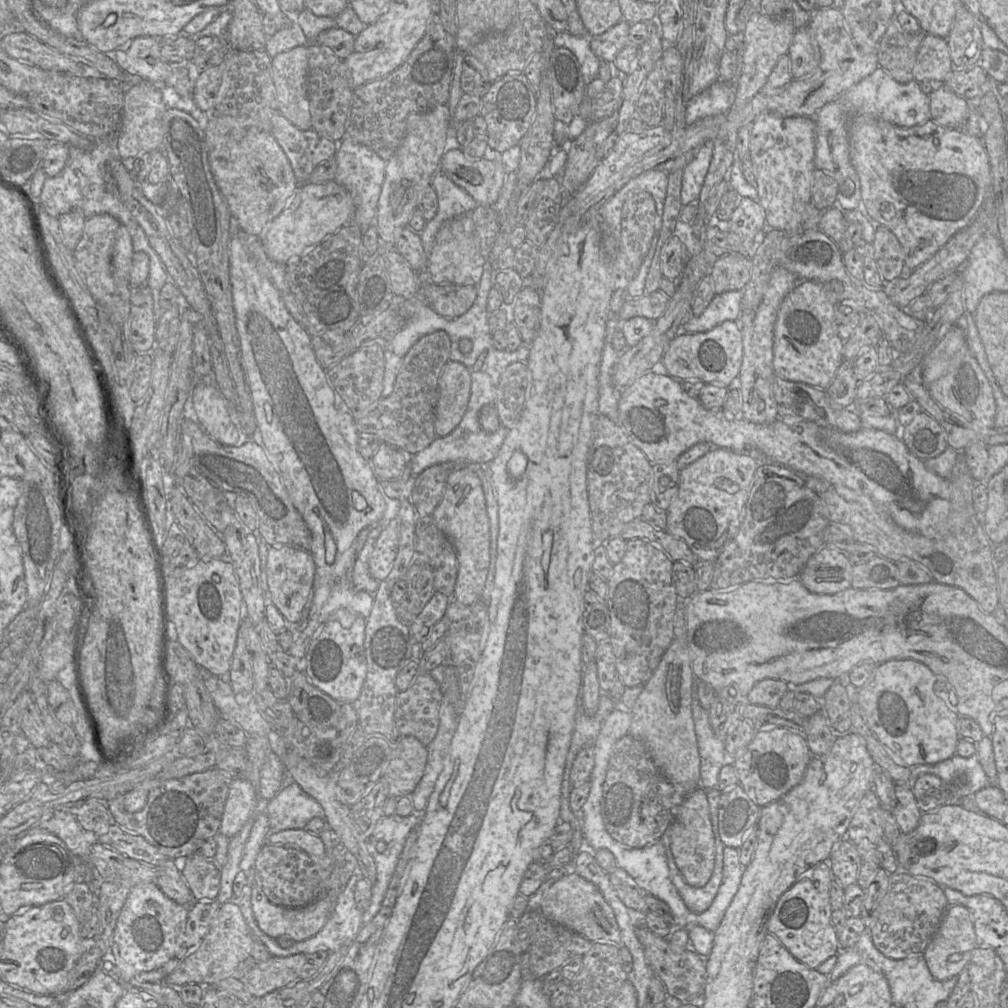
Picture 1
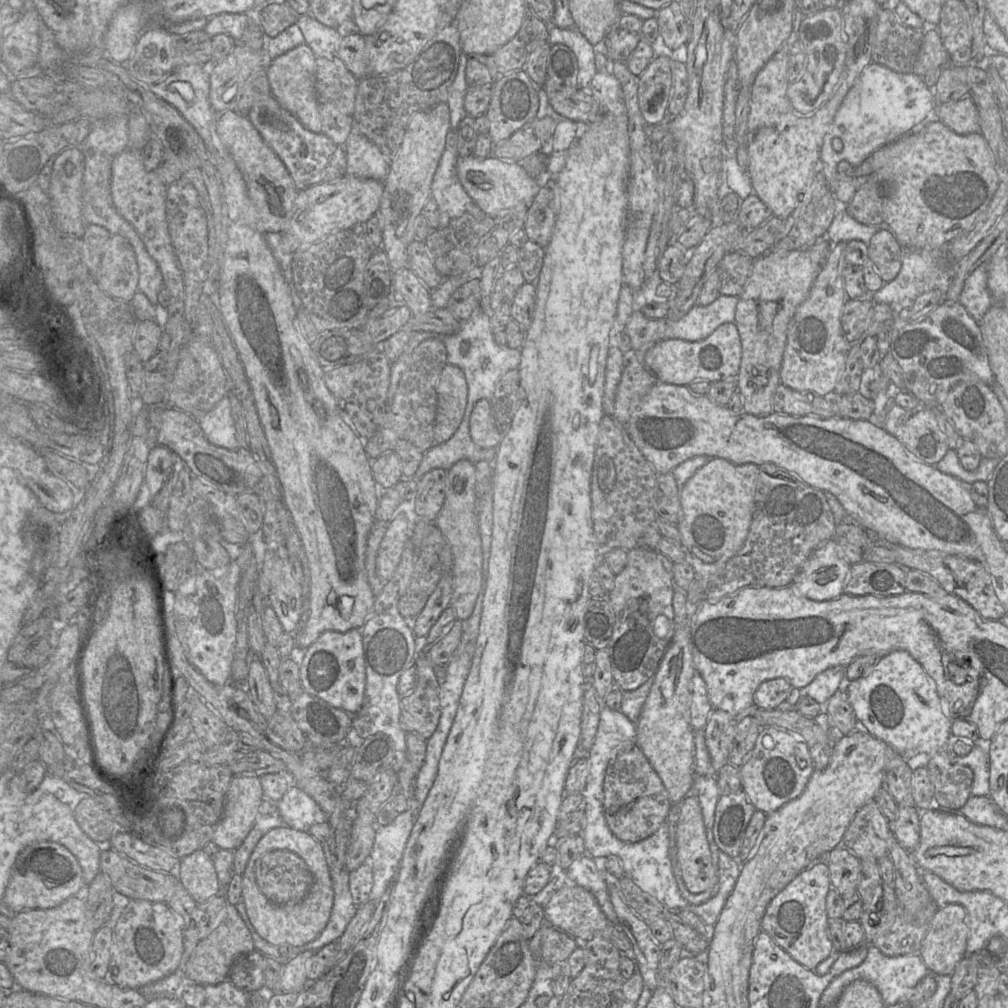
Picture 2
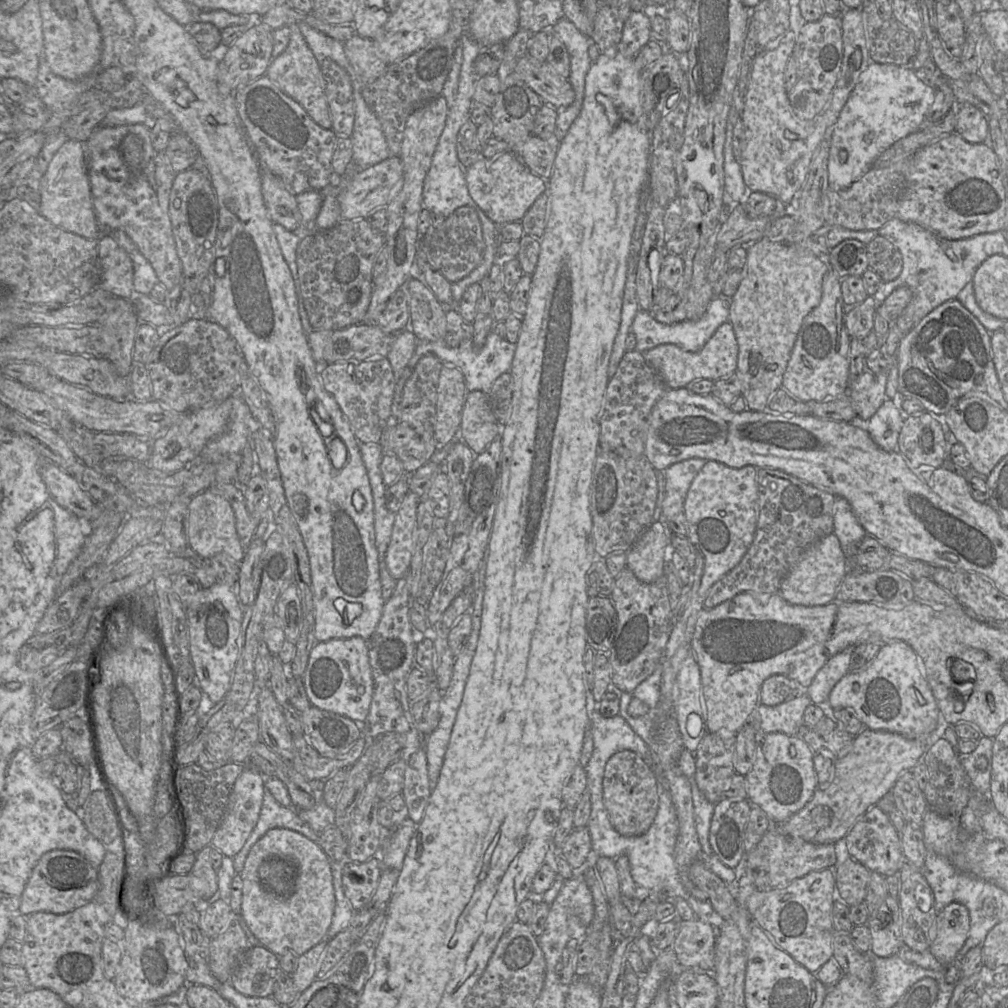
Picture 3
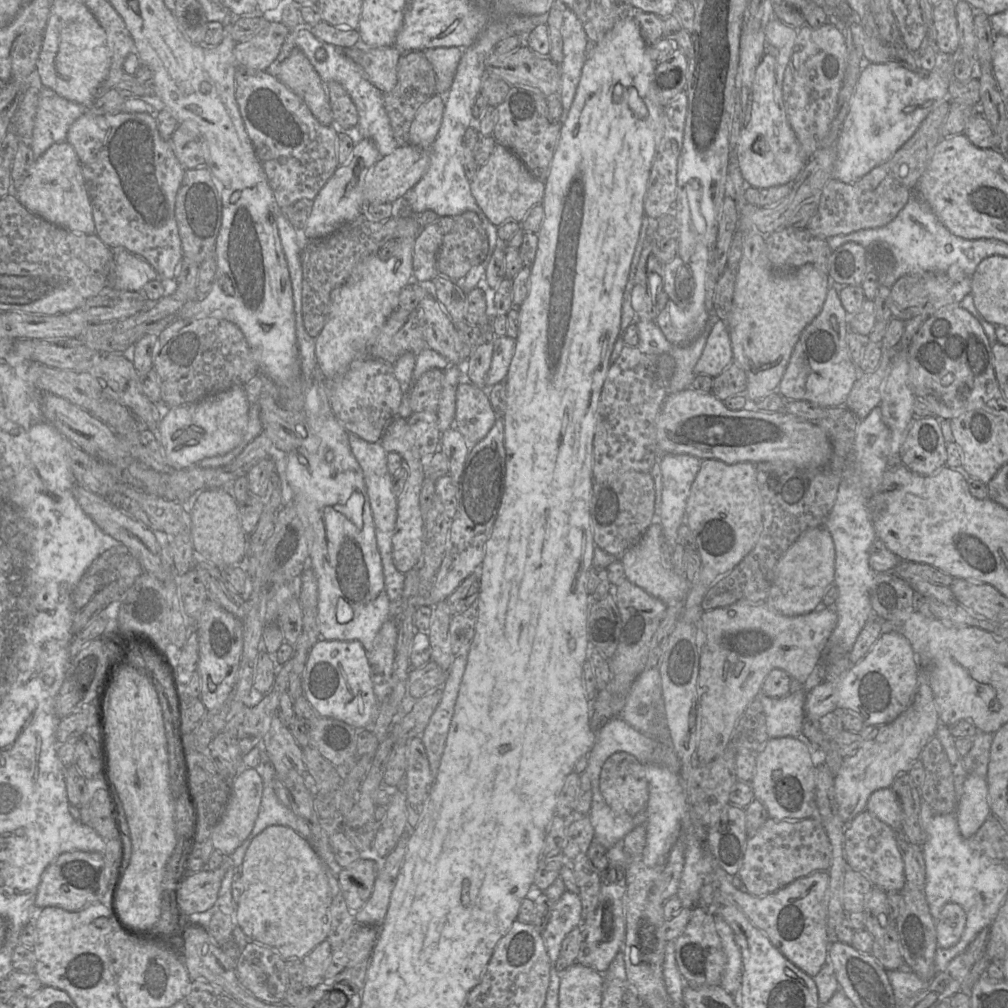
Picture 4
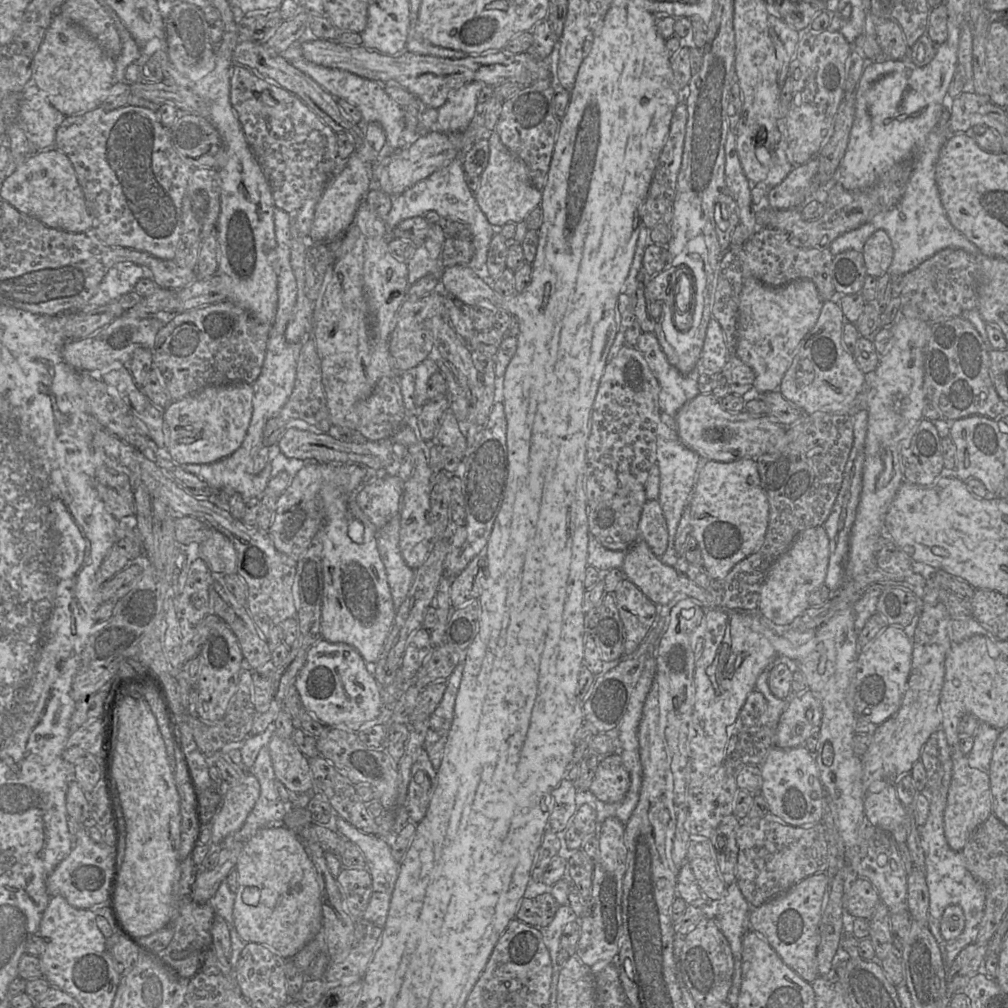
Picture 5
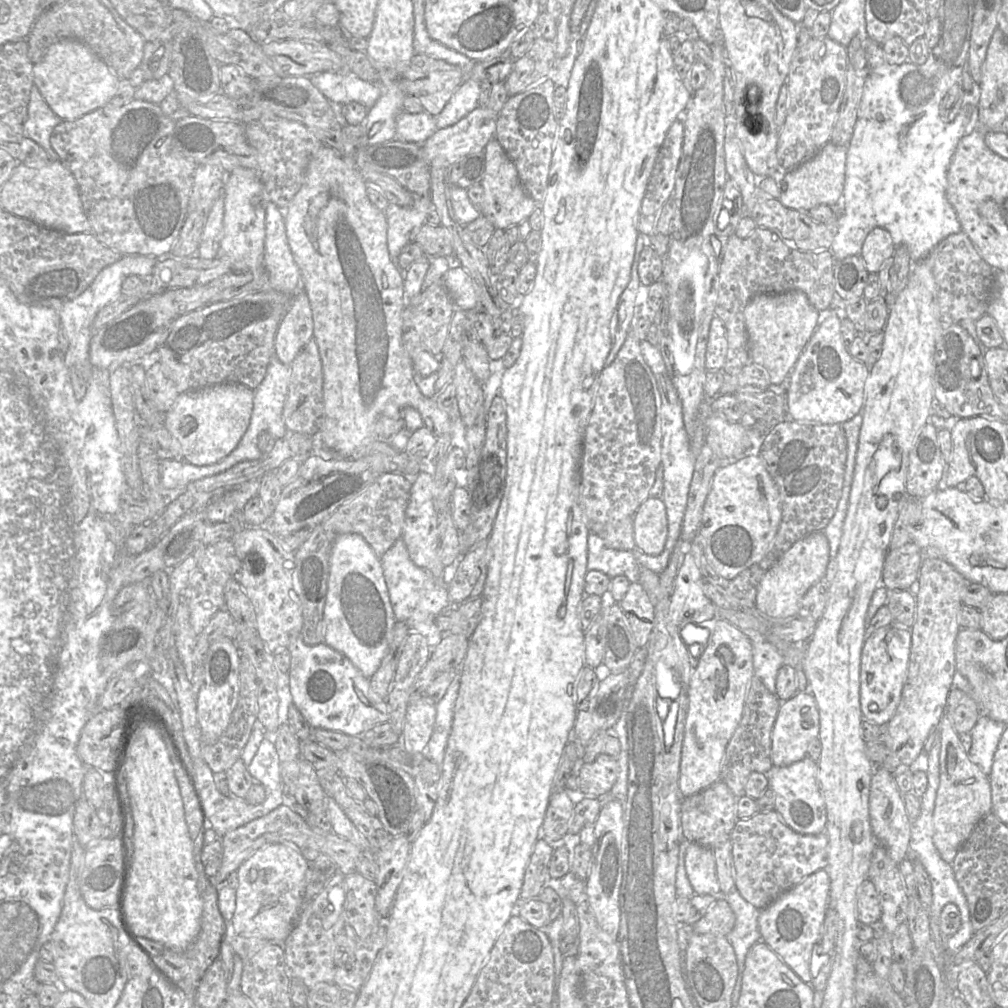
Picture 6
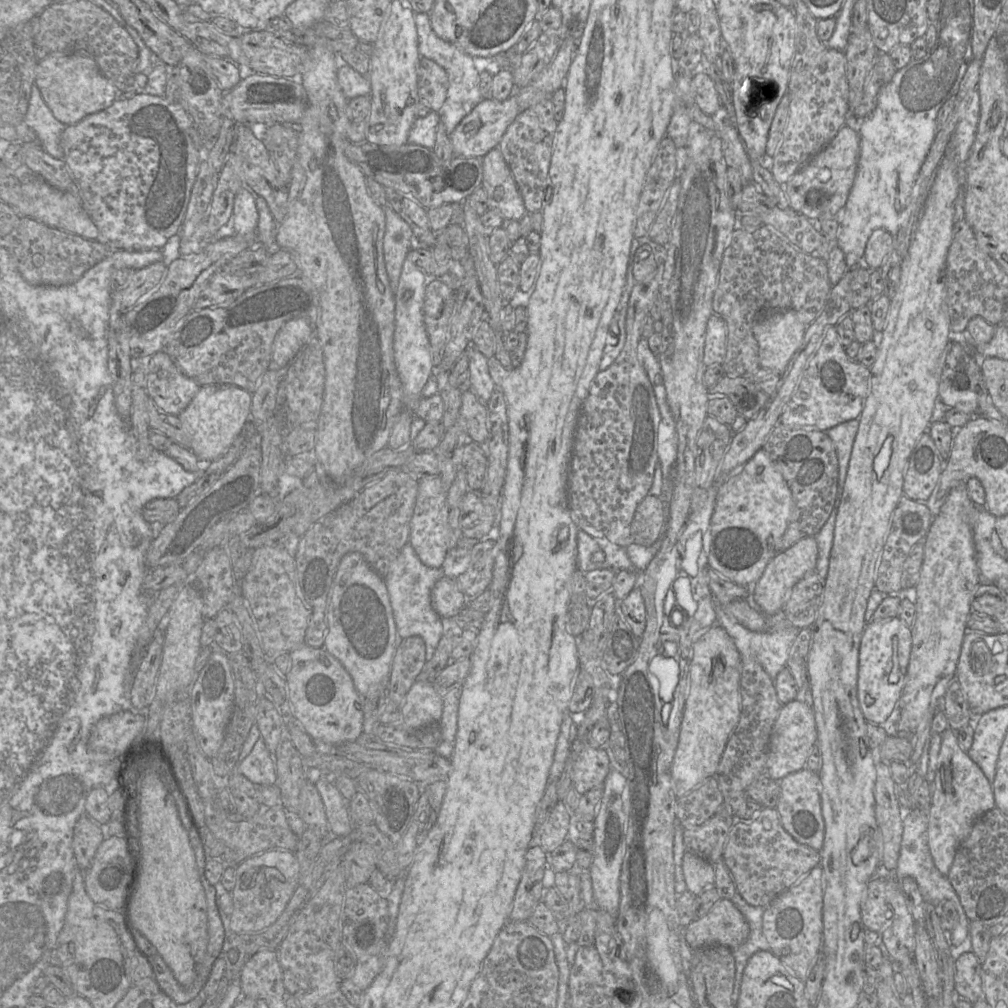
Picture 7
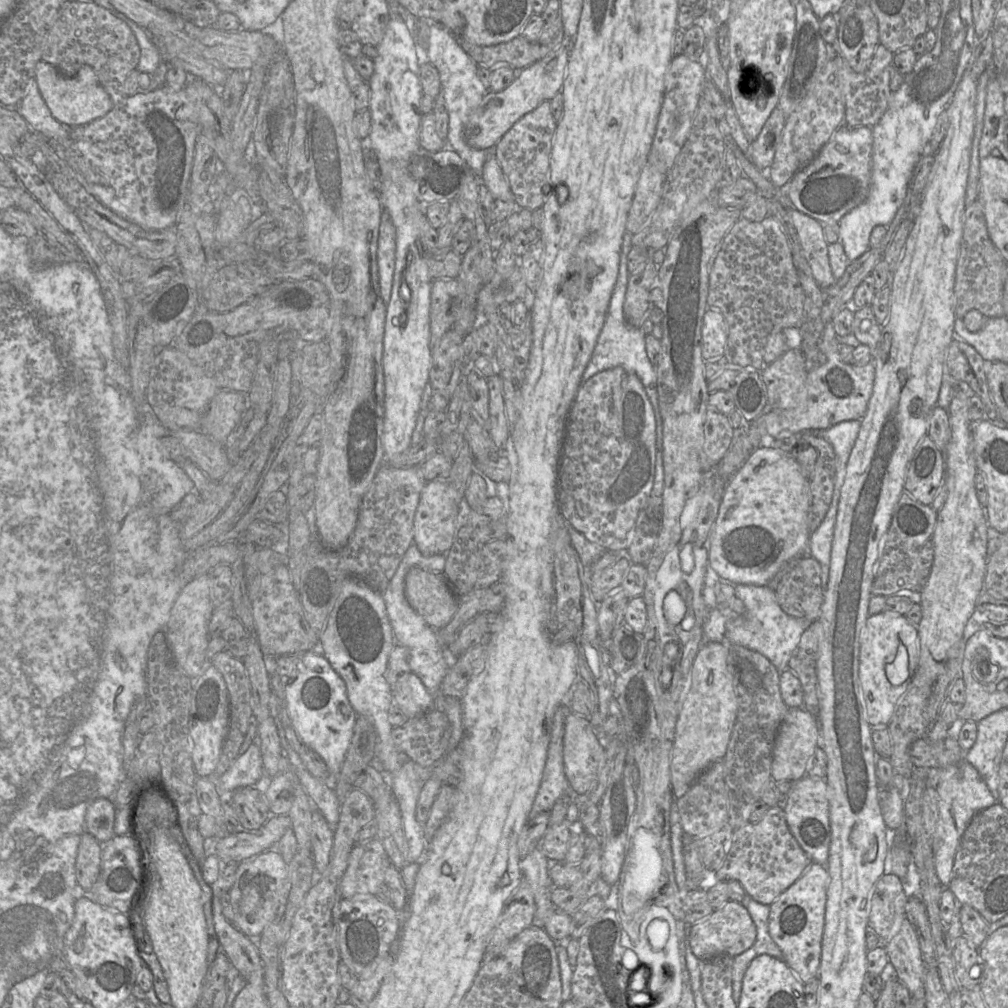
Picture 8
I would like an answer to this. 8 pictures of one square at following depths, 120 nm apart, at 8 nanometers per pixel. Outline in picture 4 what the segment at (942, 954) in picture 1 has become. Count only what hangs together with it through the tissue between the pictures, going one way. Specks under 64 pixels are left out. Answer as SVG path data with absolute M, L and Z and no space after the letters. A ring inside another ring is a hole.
M947 903L936 920L936 937L940 948L956 945L965 930L967 915L957 903Z

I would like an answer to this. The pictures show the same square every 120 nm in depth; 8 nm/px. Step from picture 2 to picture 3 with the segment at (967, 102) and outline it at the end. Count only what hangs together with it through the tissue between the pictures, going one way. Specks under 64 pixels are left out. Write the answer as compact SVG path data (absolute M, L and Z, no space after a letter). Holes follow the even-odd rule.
M960 104L955 132L970 143L983 143L989 133L987 116L972 104Z

